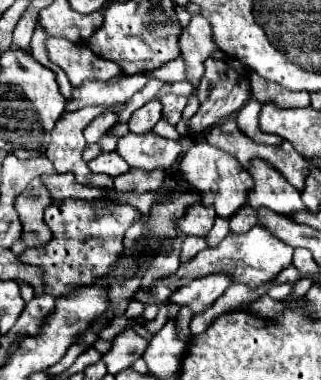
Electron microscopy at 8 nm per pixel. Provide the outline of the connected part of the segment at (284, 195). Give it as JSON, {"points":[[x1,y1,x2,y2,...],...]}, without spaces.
{"points":[[253,158,249,164,249,174,253,178,253,190,247,194,247,202,253,208,265,206,277,214,291,214,303,210,301,192,293,188,283,174,279,174,271,164,261,158]]}

